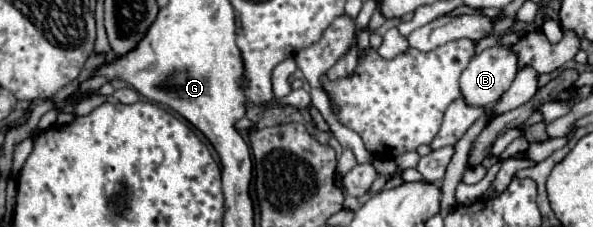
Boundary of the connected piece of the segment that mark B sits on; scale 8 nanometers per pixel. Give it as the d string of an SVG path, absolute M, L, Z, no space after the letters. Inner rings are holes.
M509 47L485 49L461 73L461 95L467 105L489 107L509 89L515 75L517 57Z

